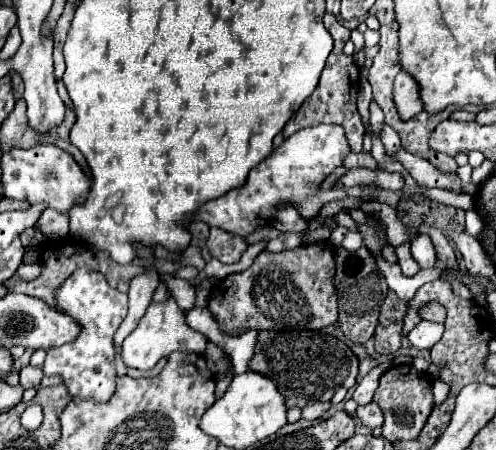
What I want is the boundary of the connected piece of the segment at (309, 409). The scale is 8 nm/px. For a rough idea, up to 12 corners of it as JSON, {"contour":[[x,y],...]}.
{"contour":[[330,402],[308,404],[302,408],[304,420],[320,420]]}

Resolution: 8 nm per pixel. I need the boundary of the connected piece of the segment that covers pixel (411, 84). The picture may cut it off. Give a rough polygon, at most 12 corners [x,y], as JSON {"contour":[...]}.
{"contour":[[402,70],[394,78],[394,104],[402,120],[422,112],[418,84]]}

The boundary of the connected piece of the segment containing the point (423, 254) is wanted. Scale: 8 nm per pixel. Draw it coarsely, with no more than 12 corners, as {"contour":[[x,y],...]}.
{"contour":[[420,234],[412,242],[412,256],[420,268],[436,264],[430,236]]}

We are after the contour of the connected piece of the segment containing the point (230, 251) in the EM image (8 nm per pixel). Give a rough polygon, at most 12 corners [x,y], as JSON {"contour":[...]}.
{"contour":[[210,228],[206,246],[224,264],[238,262],[248,244],[242,236]]}

